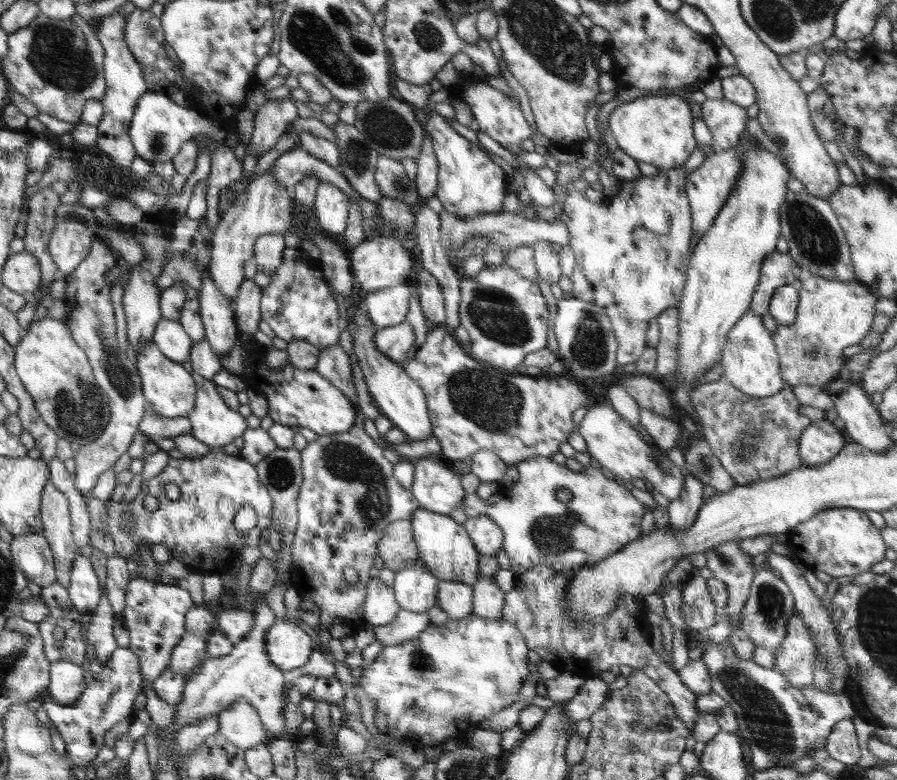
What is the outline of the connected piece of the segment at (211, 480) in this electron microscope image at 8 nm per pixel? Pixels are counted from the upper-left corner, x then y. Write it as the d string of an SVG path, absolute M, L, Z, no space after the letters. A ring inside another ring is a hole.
M212 454L204 455L204 460L208 458L208 464L202 462L201 459L178 459L170 457L167 466L161 473L154 476L152 479L145 480L142 483L142 489L138 492L135 499L132 499L128 505L122 506L117 503L107 504L107 523L110 534L114 539L114 546L116 546L117 555L122 555L124 558L132 558L134 554L140 553L141 546L154 546L162 544L166 546L171 552L174 560L178 560L184 566L190 568L190 572L194 574L205 576L226 574L233 567L234 563L240 560L241 550L246 545L251 547L258 546L260 533L265 528L269 528L272 524L273 515L273 500L269 495L267 488L259 481L255 465L248 464L248 461L239 455L226 456L226 470L216 470L216 456ZM174 482L180 488L180 497L178 500L169 500L164 495L164 484ZM153 503L158 506L156 511L148 511L145 509L146 505ZM243 506L250 506L254 508L258 515L258 522L254 528L251 528L245 535L241 535L236 528L234 528L234 515ZM127 514L131 514L133 518L133 531L129 534L123 529Z

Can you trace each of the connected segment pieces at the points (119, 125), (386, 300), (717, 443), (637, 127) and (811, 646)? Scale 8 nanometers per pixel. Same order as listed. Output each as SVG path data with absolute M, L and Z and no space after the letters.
M114 11L112 14L102 17L95 30L95 35L104 49L103 69L107 86L104 98L100 99L104 117L97 124L98 140L96 146L100 152L112 160L114 166L118 166L118 170L123 170L123 173L130 171L130 165L137 156L129 136L129 128L134 108L136 108L140 96L147 92L141 66L127 45L126 24L126 18L118 11Z
M406 282L381 288L363 296L370 321L383 329L400 324L408 312L409 286Z
M722 378L702 383L688 394L704 428L706 442L738 485L773 479L802 466L799 438L812 422L798 412L802 404L788 383L772 396L758 397L743 394L730 381Z
M676 95L646 96L626 102L611 114L608 124L618 148L634 160L650 163L660 170L682 165L700 145L693 134L689 103Z
M798 612L788 619L787 634L775 651L774 669L785 676L792 688L808 688L813 684L817 648L810 629Z

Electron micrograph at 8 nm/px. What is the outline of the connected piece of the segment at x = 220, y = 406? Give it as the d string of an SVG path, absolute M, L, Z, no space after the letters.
M192 369L191 375L195 382L196 394L194 408L187 414L191 424L190 433L194 435L196 440L211 446L212 449L222 449L223 446L230 444L236 437L245 433L245 430L249 427L247 420L238 411L226 406L213 380L200 376L194 369Z

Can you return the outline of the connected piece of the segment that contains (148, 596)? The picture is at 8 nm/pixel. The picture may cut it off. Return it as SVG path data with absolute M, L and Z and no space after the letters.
M143 576L128 582L122 621L128 630L129 649L141 660L146 682L153 684L155 678L169 668L172 651L186 634L186 614L195 606L189 592L178 585L155 583Z

